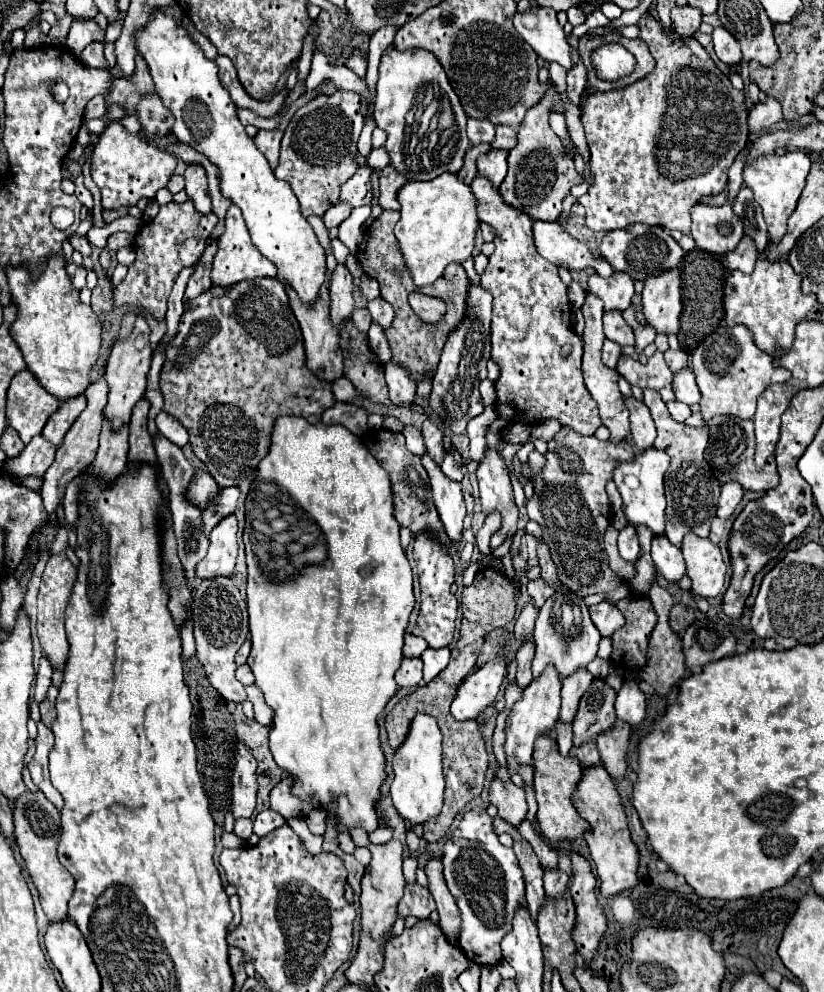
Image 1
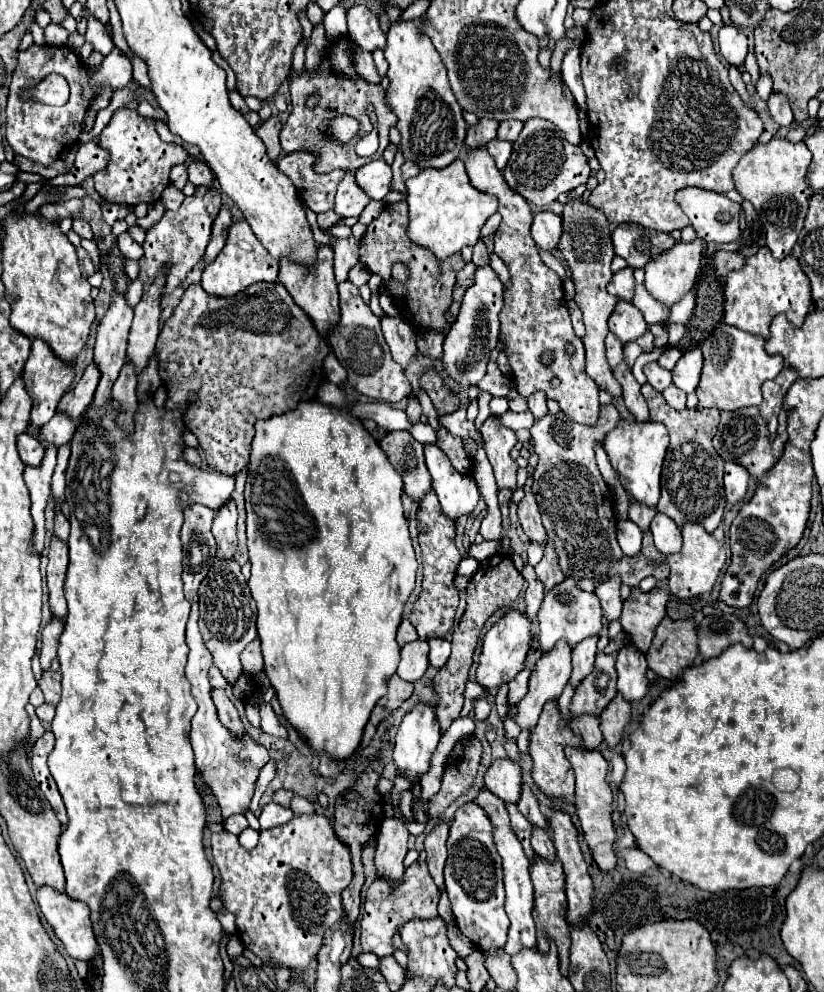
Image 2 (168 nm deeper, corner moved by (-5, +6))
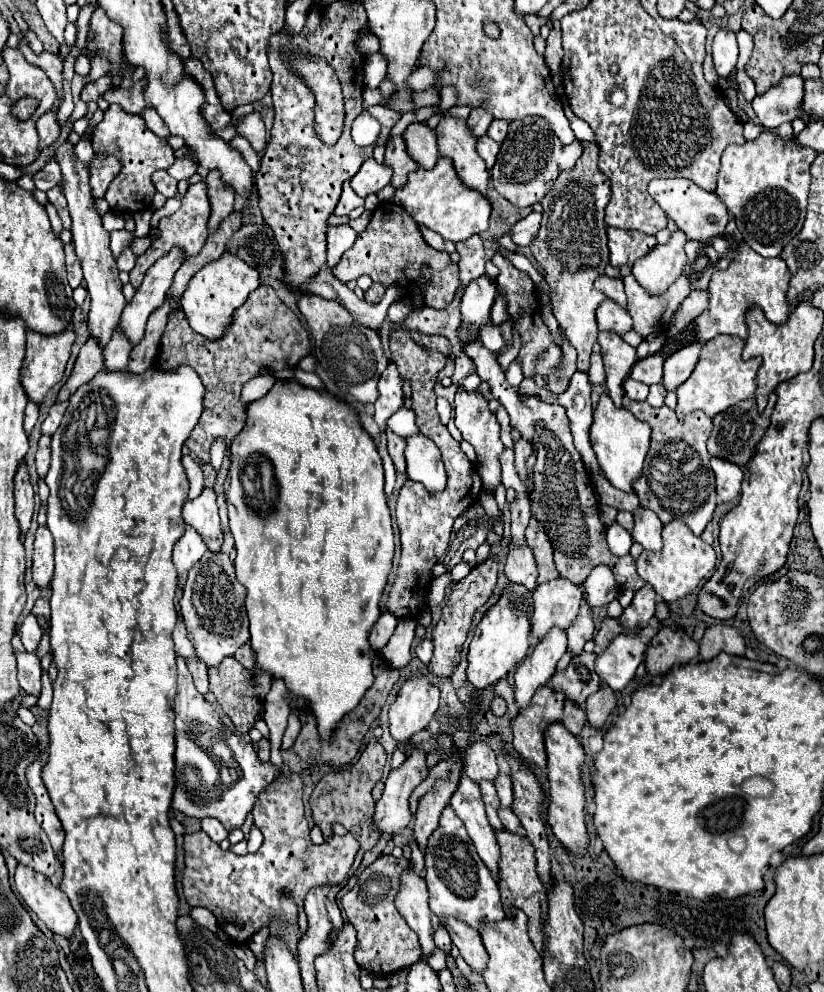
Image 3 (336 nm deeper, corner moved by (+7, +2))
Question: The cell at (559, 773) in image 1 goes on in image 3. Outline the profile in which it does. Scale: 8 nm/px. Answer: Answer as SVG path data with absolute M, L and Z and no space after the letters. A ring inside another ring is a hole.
M549 686L535 692L531 704L513 720L513 748L533 768L547 772L545 730L563 720L565 696Z

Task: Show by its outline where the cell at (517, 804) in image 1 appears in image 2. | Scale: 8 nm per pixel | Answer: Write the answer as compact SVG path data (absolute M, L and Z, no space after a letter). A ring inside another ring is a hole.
M499 758L485 772L485 786L503 802L515 804L521 794L521 768L511 758Z

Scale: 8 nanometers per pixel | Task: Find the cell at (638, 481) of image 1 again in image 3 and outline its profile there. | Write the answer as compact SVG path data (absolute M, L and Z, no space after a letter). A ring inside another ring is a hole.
M607 394L601 396L595 412L593 412L593 426L589 430L591 434L591 446L597 454L599 468L605 474L605 478L621 492L631 494L633 482L643 472L643 462L651 446L651 428L649 424L637 420L629 410L615 408L611 398Z

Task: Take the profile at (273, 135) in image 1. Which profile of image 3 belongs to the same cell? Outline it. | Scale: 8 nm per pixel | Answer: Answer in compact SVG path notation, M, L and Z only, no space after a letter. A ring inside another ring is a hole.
M253 112L249 116L245 116L243 120L239 120L237 124L237 132L243 134L255 152L263 152L265 144L267 144L267 134L265 134L265 124L261 120L259 112Z

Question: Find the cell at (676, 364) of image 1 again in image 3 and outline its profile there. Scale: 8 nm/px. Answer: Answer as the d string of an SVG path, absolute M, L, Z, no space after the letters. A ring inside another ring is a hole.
M653 354L643 360L637 360L635 366L631 368L631 378L645 382L645 384L657 384L663 378L663 356Z

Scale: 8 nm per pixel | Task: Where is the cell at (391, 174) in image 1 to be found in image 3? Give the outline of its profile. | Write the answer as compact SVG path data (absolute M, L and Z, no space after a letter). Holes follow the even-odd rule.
M395 136L387 142L387 146L385 146L385 166L389 166L393 170L393 178L391 178L393 188L401 188L407 182L407 174L417 168L415 160L411 160L407 156L407 150L405 150L401 136Z

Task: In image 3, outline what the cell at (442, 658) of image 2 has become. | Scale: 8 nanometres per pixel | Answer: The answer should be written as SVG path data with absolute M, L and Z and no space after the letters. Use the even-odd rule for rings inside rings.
M429 638L421 640L417 646L415 646L415 654L417 658L423 662L423 664L429 664L431 658L433 658L433 642Z

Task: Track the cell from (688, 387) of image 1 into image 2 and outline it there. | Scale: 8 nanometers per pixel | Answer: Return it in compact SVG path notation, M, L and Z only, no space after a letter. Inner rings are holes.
M691 348L687 350L681 360L675 364L675 368L671 370L673 374L673 384L677 388L681 388L683 392L695 392L697 384L699 384L699 374L701 374L701 366L703 366L703 354L701 348Z

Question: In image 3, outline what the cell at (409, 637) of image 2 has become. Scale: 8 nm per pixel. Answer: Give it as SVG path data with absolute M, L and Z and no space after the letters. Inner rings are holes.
M383 612L381 618L377 620L377 624L375 624L373 630L371 630L371 636L369 636L371 646L373 646L375 650L383 648L383 646L389 642L389 638L393 636L395 628L397 628L397 620L395 620L395 616L391 616L389 612Z

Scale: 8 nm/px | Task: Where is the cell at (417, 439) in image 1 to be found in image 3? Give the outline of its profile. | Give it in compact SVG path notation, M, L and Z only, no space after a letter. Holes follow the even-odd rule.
M389 364L379 380L379 398L375 402L375 422L381 432L385 430L385 420L403 408L405 398L401 392L401 378L395 364Z

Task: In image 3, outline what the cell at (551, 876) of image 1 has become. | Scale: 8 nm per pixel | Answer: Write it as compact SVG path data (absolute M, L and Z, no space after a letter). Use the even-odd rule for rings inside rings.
M501 808L501 810L499 810L499 818L501 818L501 822L503 822L503 826L505 826L507 832L511 832L511 834L521 834L521 836L523 836L523 832L521 832L521 822L519 822L519 818L517 818L509 808Z

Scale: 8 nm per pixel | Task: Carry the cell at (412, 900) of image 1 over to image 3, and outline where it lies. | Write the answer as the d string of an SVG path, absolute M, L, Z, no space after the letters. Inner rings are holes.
M379 856L371 866L361 872L355 886L341 898L345 914L359 934L355 960L361 968L375 976L389 976L419 960L419 940L395 908L395 896L401 890L401 874L407 868L407 858Z

